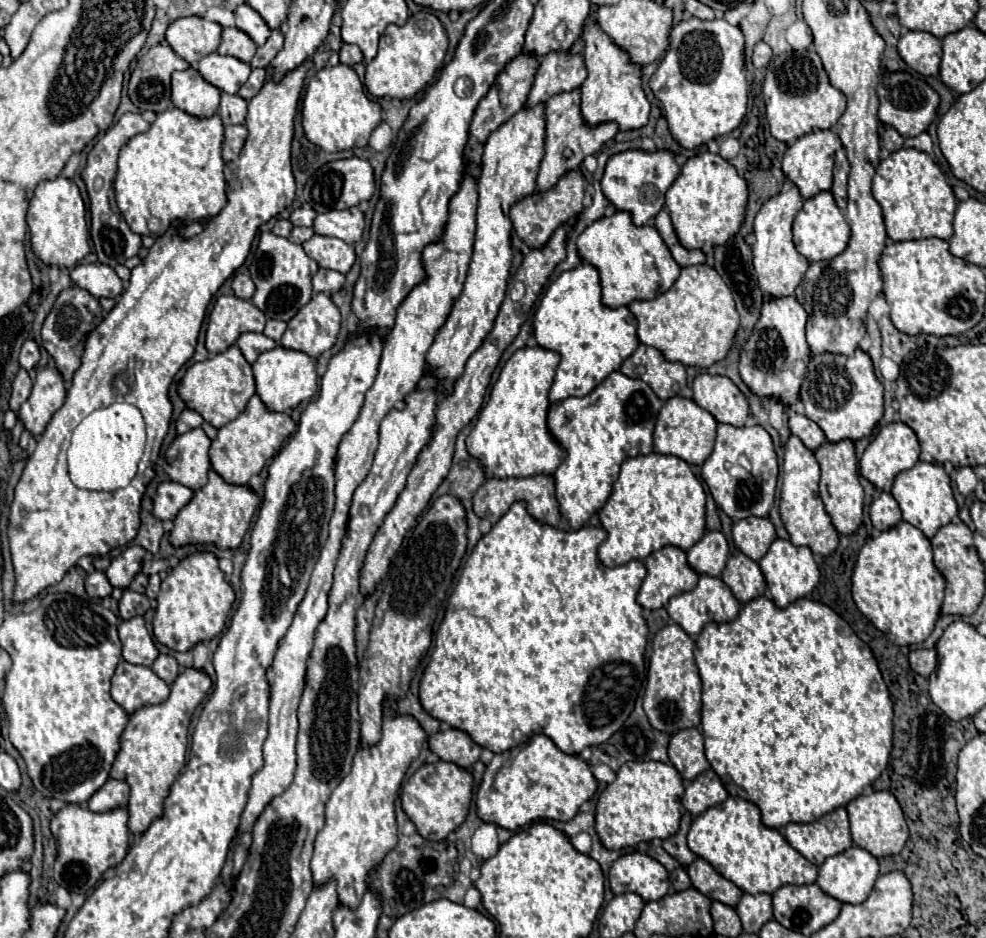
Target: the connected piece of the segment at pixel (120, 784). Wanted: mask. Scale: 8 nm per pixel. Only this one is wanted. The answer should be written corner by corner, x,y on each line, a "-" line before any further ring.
108,779
106,785
88,799
88,809
94,813
106,813
106,811
112,811
118,807
126,807
128,793
130,793
130,789
124,781

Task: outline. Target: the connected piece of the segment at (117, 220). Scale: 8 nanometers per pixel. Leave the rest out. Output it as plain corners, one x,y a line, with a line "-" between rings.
124,113
100,139
98,143
92,147
92,151
88,153
88,161
86,167
82,171
82,179
86,181
86,189
90,195
90,215
92,215
92,229
90,229
90,237
98,255
98,261
108,265
108,267
116,267
122,265
126,259
134,257
140,247
140,235
132,233
130,227
126,225
120,209
116,207
114,201
114,175
116,175
116,161
118,161
118,153
120,149
136,135
146,133
150,129
150,123
144,121
144,117
140,113

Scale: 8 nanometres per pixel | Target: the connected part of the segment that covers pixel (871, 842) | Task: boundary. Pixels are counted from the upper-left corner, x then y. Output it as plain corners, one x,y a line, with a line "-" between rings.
872,791
866,795
860,795
852,799
846,805
848,817
850,817
850,833
852,841
872,853
874,857
888,857
898,855
908,839
908,825
904,821
904,813
896,801
896,797
890,791

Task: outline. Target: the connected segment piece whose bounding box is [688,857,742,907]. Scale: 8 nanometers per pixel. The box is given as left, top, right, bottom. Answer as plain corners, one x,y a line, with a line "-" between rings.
700,857
692,861
692,865
688,867
688,875
692,887
712,901
720,901
728,907
734,907
742,897
742,891
734,883
724,879
708,861

